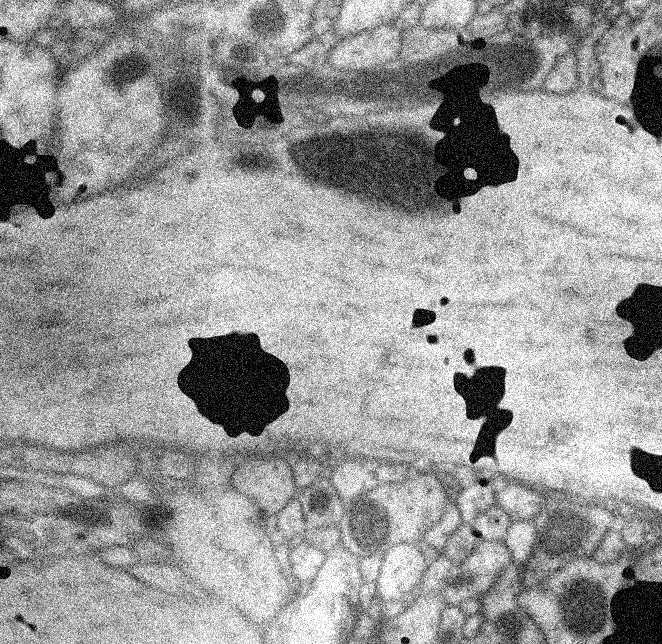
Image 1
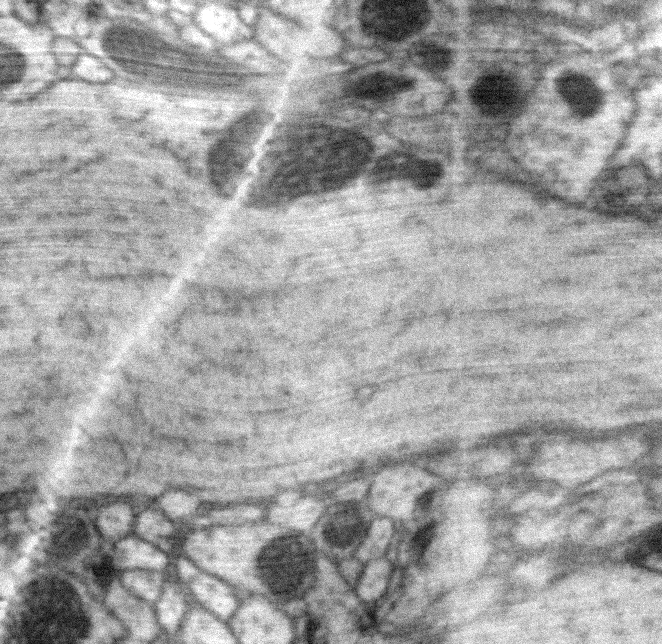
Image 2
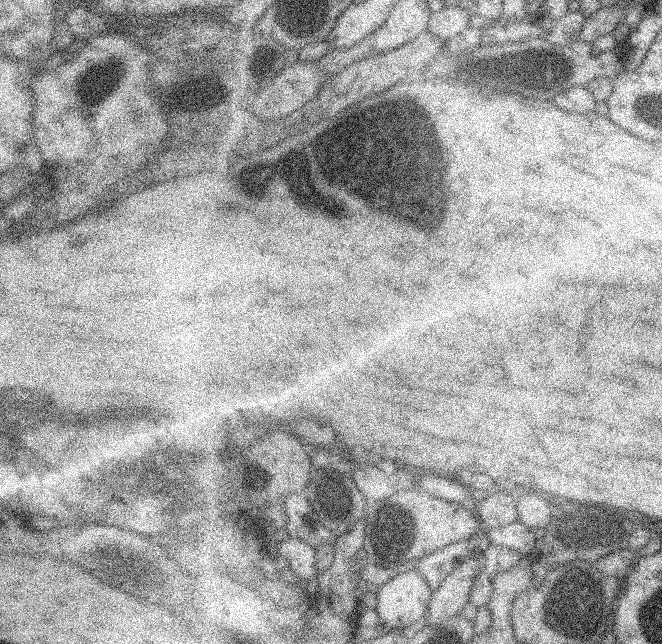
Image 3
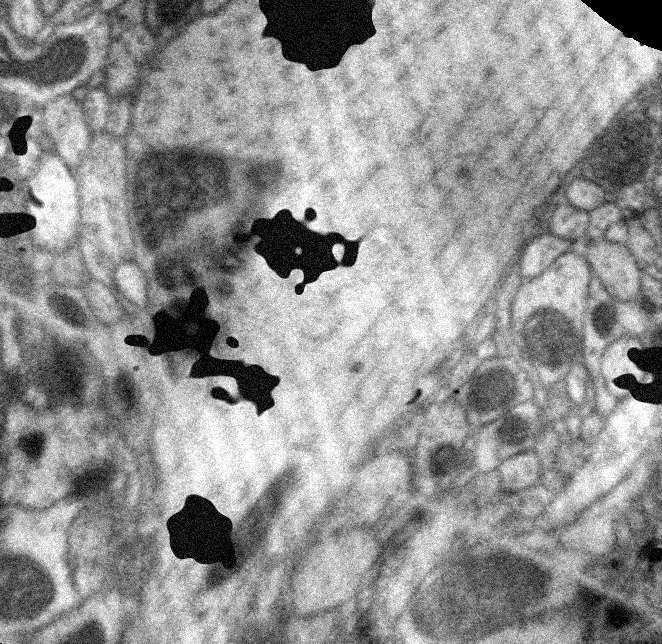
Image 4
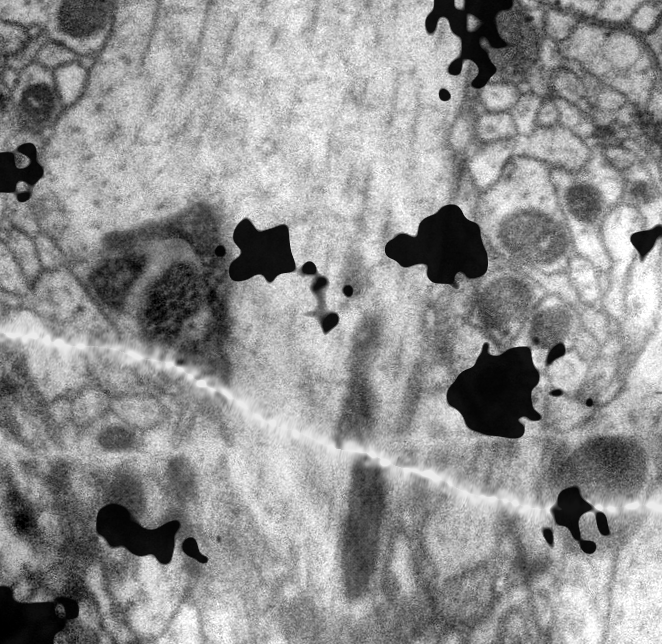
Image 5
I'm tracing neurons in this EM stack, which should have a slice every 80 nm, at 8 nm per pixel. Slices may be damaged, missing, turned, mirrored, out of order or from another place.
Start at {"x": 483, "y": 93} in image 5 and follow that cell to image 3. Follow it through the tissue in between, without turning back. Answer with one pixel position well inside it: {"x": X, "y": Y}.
{"x": 535, "y": 512}

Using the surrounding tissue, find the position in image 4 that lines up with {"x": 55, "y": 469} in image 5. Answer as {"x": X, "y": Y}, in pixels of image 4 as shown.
{"x": 14, "y": 315}

